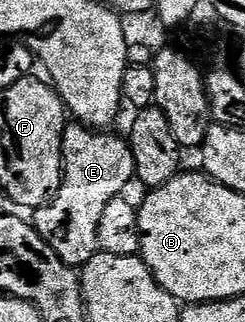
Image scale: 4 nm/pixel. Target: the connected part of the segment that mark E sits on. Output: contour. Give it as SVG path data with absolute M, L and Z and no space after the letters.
M81 123L67 124L62 136L62 182L52 200L41 205L39 209L33 210L32 224L35 231L44 238L48 247L60 255L64 264L71 267L81 267L88 264L99 252L98 228L100 227L100 215L104 207L112 198L125 194L126 184L133 182L134 160L129 144L118 137L113 137L110 131L95 131Z

